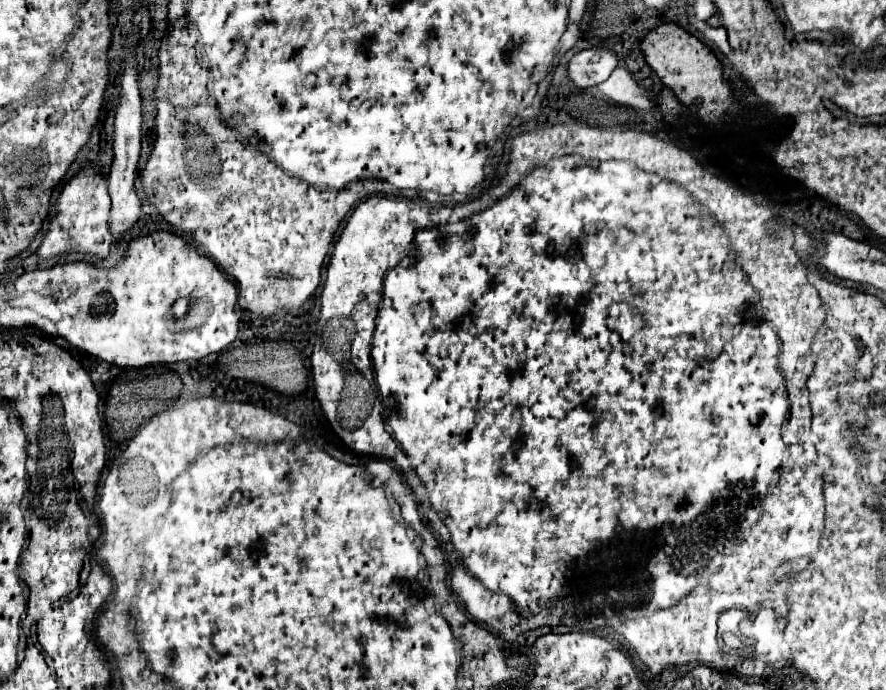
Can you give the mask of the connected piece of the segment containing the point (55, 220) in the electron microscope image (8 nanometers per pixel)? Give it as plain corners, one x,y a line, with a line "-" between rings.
95,164
91,168
85,168
83,174
75,176
69,184
65,184
55,208
57,212
49,220
49,232
37,250
41,258
49,260
67,252
81,252
83,256
95,256
99,260
105,260
109,256
111,234
107,220
111,210
111,198
107,192
107,180
95,168

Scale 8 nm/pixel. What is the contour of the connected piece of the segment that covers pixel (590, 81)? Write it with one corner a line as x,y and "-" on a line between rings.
589,48
575,54
569,62
569,78
579,88
597,86
617,68
617,54
605,48

